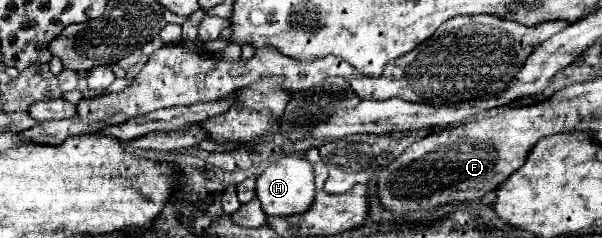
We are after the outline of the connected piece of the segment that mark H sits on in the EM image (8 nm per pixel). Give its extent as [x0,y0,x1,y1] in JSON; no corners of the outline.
[256,156,314,216]

